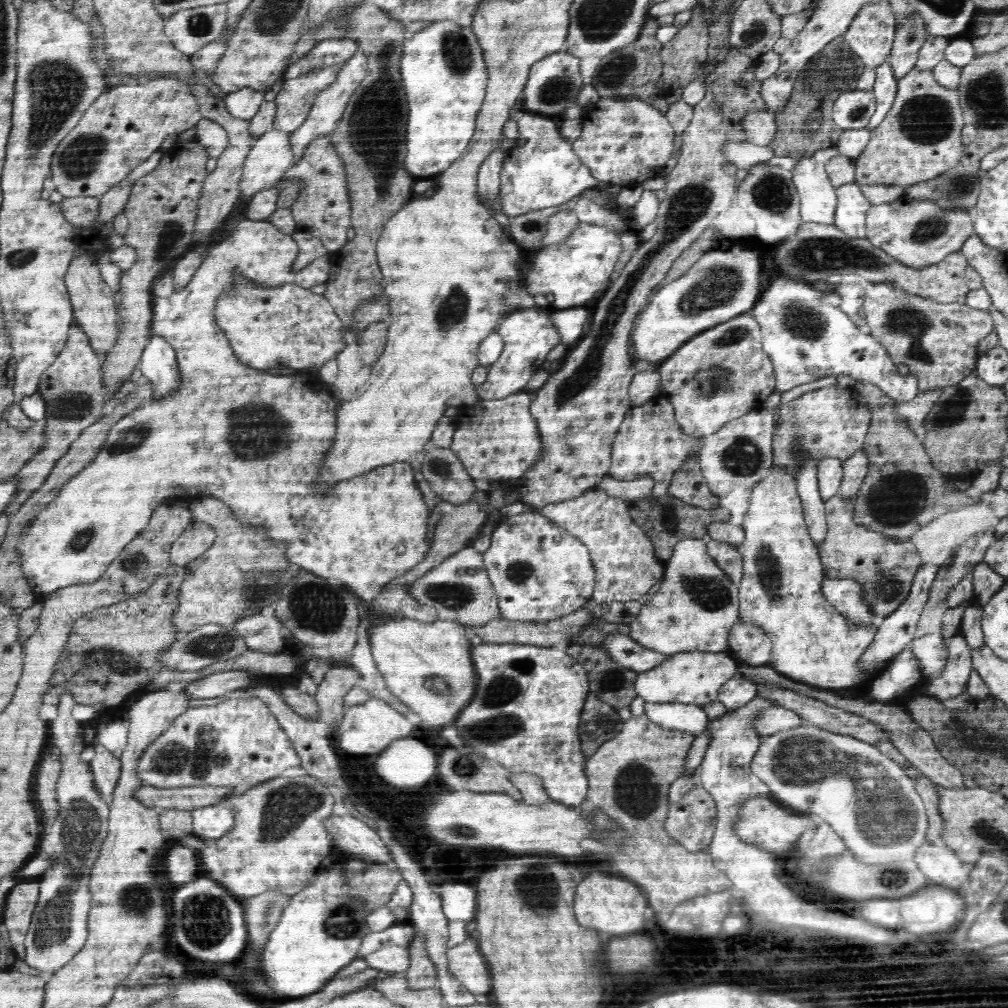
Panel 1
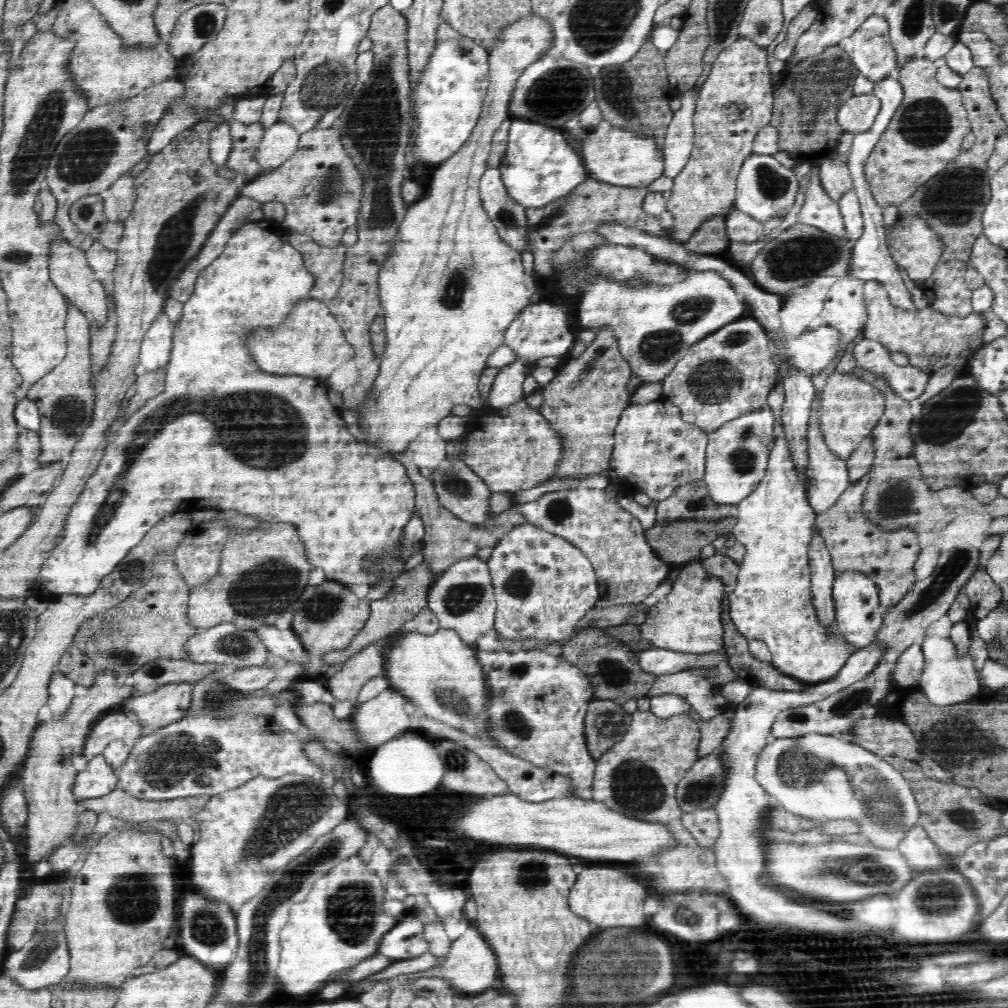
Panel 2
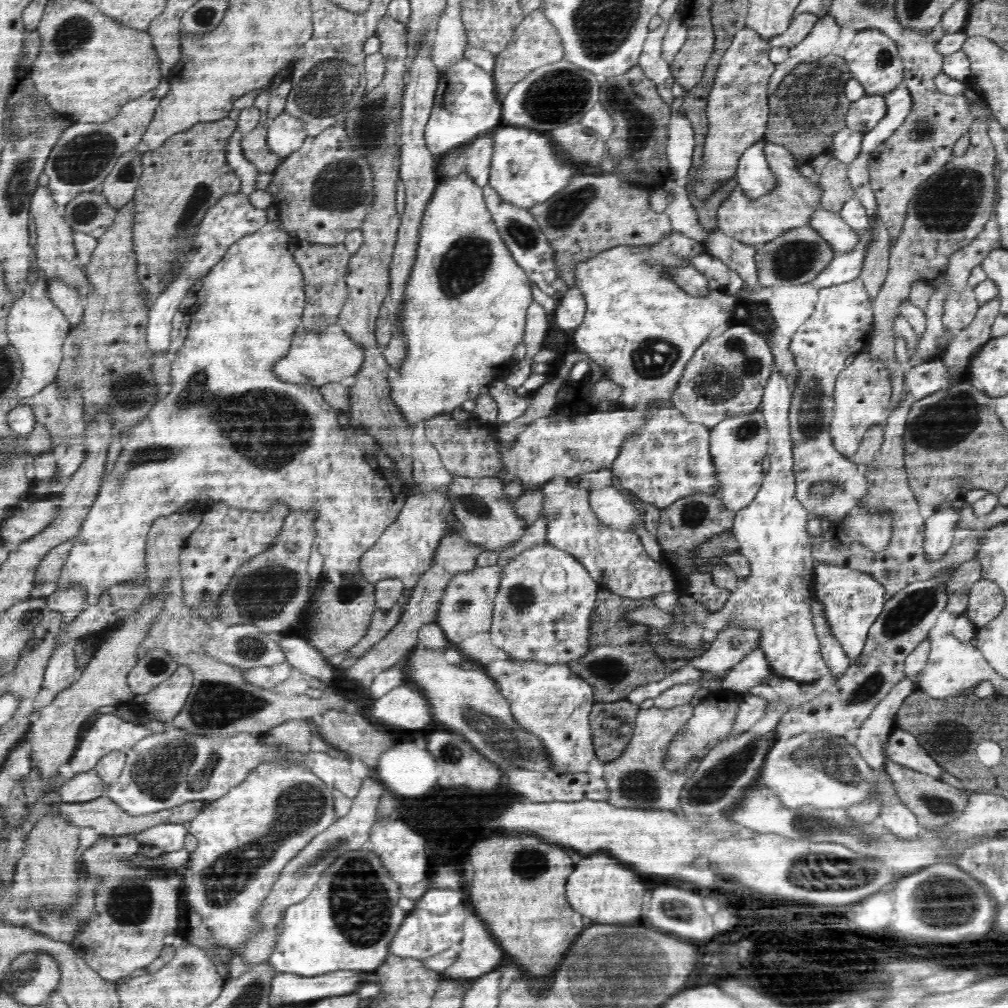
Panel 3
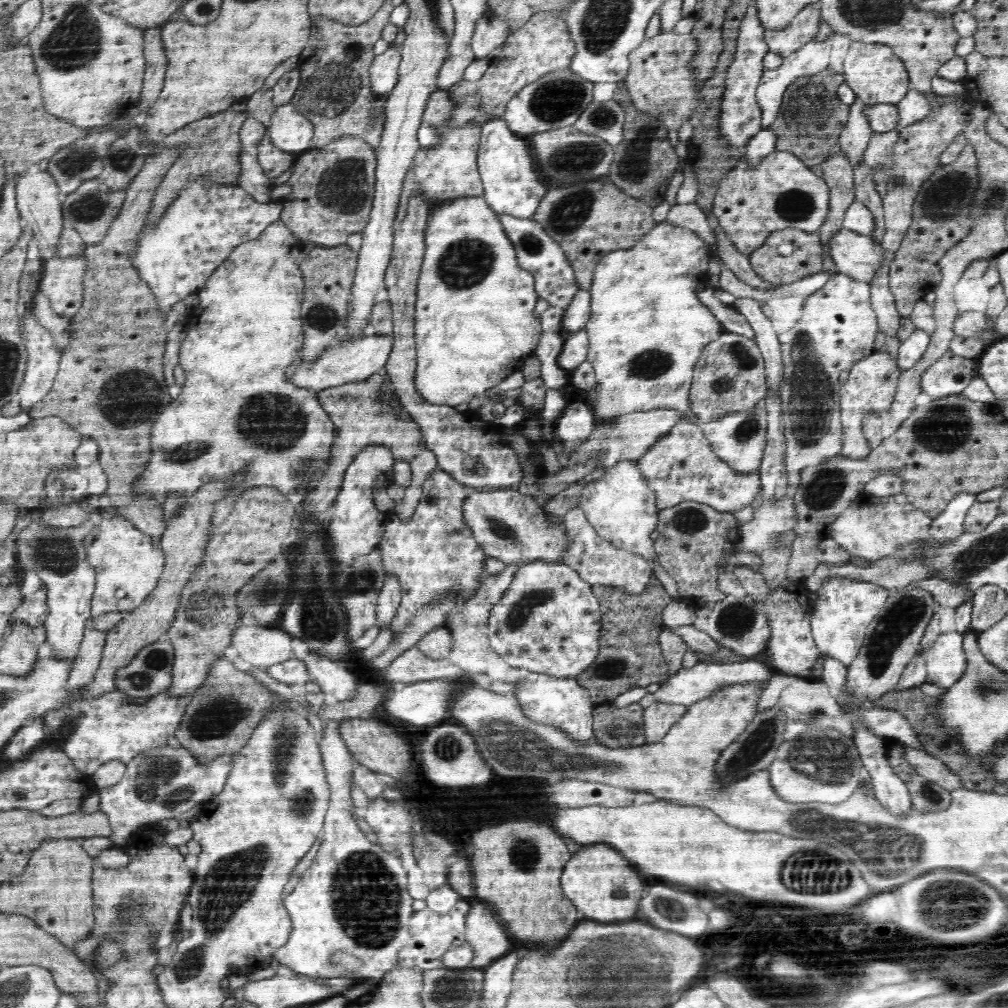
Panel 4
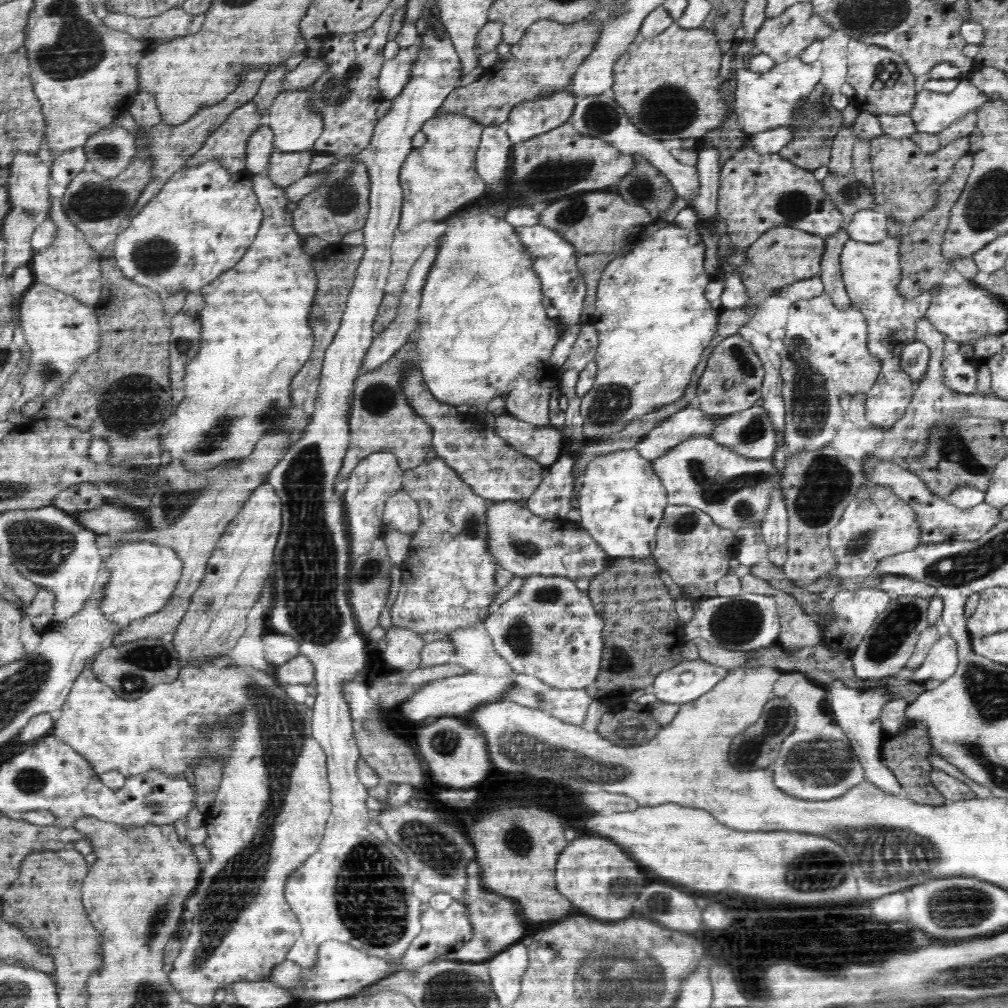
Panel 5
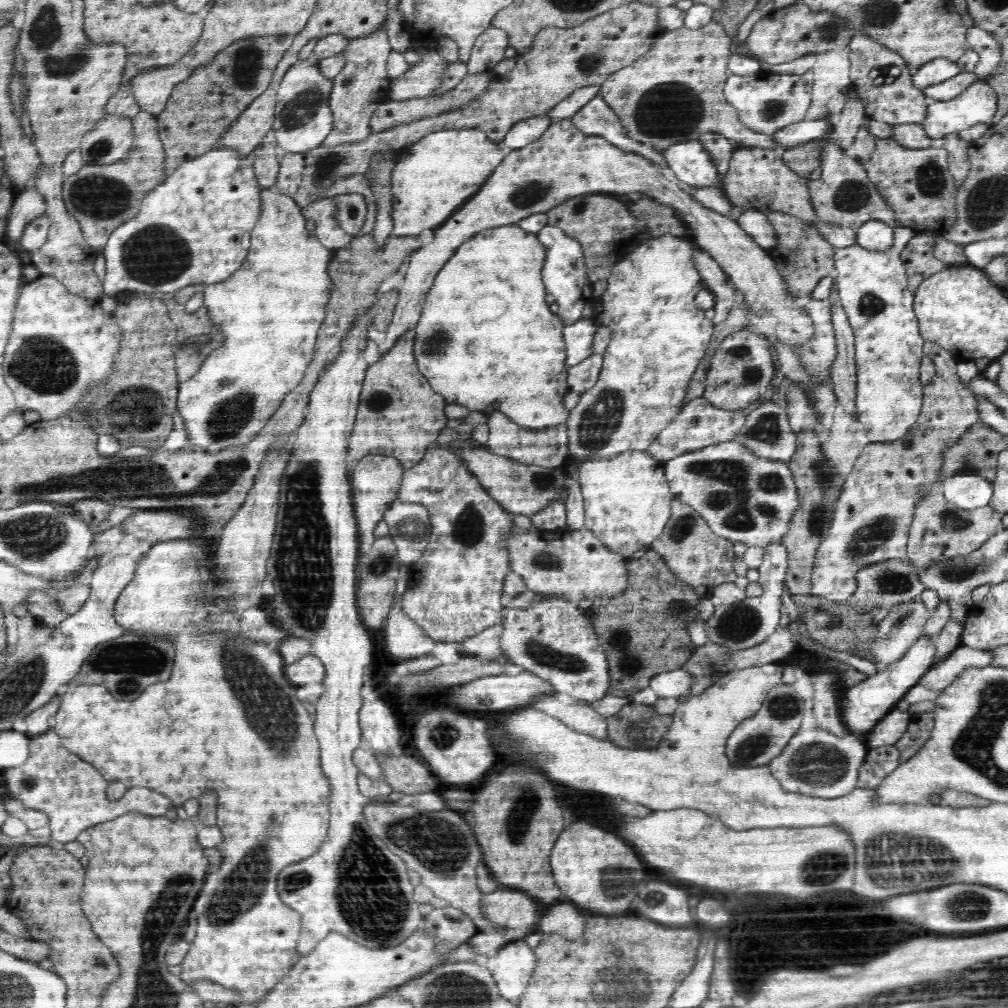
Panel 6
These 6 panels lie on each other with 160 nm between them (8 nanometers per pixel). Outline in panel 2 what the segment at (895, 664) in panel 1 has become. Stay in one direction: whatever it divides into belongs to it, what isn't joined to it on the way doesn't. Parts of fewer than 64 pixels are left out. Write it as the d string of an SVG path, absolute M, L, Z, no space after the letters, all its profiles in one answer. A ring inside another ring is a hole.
M908 646L896 661L894 674L895 689L917 685L925 665L920 646Z

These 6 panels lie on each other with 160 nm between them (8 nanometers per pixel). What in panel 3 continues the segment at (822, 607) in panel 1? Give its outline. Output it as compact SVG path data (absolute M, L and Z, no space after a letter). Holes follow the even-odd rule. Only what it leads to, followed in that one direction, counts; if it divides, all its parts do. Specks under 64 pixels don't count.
M774 365L774 370L772 370L772 376L770 376L770 380L764 385L763 390L763 400L761 403L760 411L765 416L766 426L768 432L770 433L770 438L768 442L768 450L767 455L770 460L770 468L766 477L763 478L763 483L761 484L760 490L756 494L756 498L752 500L746 508L739 510L736 512L736 516L733 522L733 535L736 537L736 540L739 542L739 550L740 552L748 559L750 563L750 576L746 576L746 578L742 578L739 580L738 587L736 592L732 592L728 602L724 605L724 608L720 610L720 612L714 612L712 614L708 614L706 611L706 607L702 605L702 603L694 600L694 598L690 596L682 596L680 595L677 602L682 606L682 609L686 611L686 613L692 613L693 622L699 624L702 628L706 630L713 630L714 632L718 632L722 630L724 627L728 625L736 625L736 627L744 627L747 629L748 627L752 627L754 629L758 629L760 631L760 647L764 654L767 656L768 664L771 666L771 670L777 675L783 676L786 679L794 679L795 681L802 681L805 683L810 683L811 681L815 681L816 679L820 679L824 676L829 676L830 672L828 670L827 664L824 662L822 653L821 653L821 644L819 643L819 638L816 634L816 627L814 626L814 618L812 613L812 598L815 598L815 586L814 586L814 567L816 565L816 560L812 556L812 539L808 537L808 533L806 533L806 524L811 517L810 512L807 508L796 498L796 489L795 483L796 478L794 475L794 464L793 464L793 456L792 456L792 443L790 438L790 427L789 427L789 418L788 414L790 412L790 406L792 406L792 391L790 388L790 382L787 379L787 376L783 376L781 371L777 369Z

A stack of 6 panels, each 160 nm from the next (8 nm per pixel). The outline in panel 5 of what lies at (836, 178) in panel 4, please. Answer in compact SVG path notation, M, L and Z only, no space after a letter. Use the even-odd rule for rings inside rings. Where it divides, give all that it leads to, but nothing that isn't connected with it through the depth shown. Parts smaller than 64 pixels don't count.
M842 124L833 141L830 162L827 167L830 173L834 173L838 177L853 174L853 146L857 137L852 128L852 124ZM847 227L834 232L834 236L828 236L824 244L824 256L821 260L820 278L823 282L823 287L828 296L832 299L832 304L836 308L848 308L851 304L845 284L841 275L840 256L844 248L844 244L850 240Z

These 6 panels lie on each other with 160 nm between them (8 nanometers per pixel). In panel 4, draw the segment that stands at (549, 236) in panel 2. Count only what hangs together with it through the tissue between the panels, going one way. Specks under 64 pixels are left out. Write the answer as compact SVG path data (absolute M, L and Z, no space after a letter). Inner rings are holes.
M584 182L564 186L552 185L533 216L554 239L574 267L576 282L582 290L590 291L596 264L608 252L632 248L655 227L652 218L653 204L628 196L614 184Z

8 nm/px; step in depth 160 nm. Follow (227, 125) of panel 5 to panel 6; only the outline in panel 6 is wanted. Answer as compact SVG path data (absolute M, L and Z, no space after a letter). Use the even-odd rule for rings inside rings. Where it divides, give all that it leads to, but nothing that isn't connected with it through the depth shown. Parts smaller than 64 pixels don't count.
M268 88L244 110L236 122L230 126L224 137L218 141L218 147L230 148L238 153L248 154L273 131L276 106L276 90Z

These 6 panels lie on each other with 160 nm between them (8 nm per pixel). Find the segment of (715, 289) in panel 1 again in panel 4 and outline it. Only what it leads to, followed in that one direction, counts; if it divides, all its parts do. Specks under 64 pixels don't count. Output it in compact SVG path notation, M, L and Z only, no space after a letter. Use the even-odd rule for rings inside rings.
M662 221L655 227L652 227L632 248L620 249L608 252L598 264L595 266L594 278L592 286L590 286L591 294L591 311L588 322L586 322L586 330L589 337L589 352L587 361L593 365L595 371L595 380L597 381L596 400L589 403L594 413L595 420L600 418L617 418L634 412L649 412L658 408L668 408L679 411L682 414L691 416L691 405L689 400L689 390L693 381L693 373L701 358L702 350L708 344L716 341L724 332L720 321L714 316L710 309L700 302L699 296L696 296L696 288L700 288L700 284L707 284L706 276L708 276L708 261L712 260L714 252L709 250L708 244L691 230L674 226L672 223ZM650 334L656 334L656 344L650 344ZM652 346L652 348L650 348Z

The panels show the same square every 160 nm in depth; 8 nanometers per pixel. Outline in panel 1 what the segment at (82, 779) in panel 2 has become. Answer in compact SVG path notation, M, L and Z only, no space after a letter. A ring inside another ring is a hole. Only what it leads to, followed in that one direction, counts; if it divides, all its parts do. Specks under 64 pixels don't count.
M99 742L94 747L95 756L89 762L94 783L102 797L112 795L121 775L121 759L116 758Z

